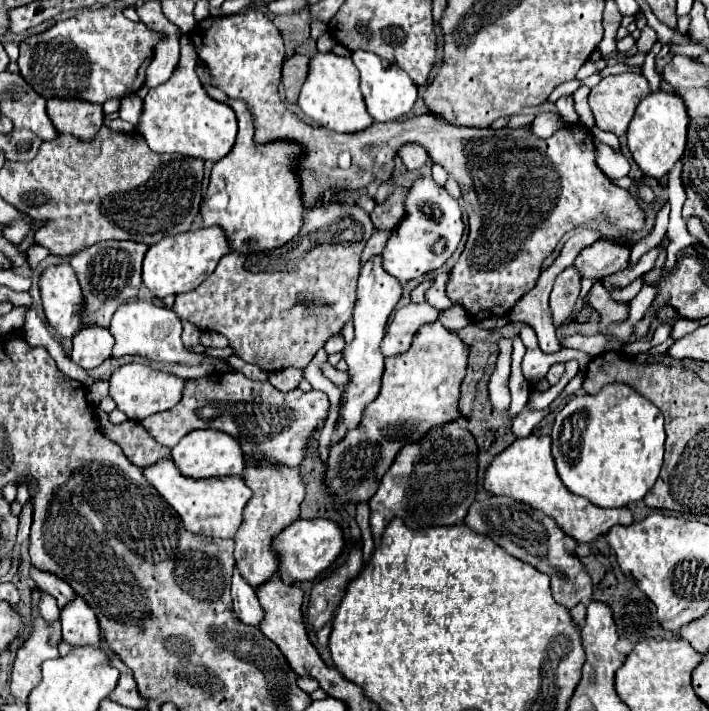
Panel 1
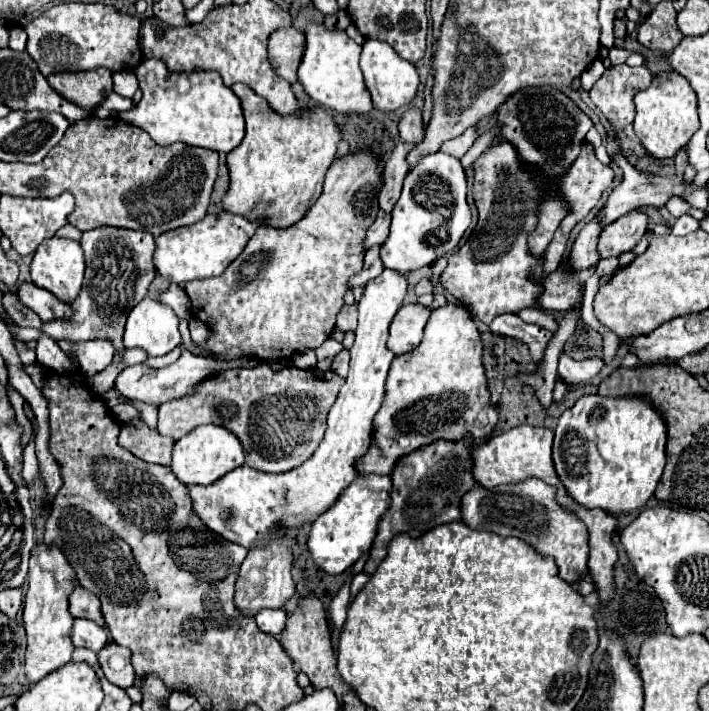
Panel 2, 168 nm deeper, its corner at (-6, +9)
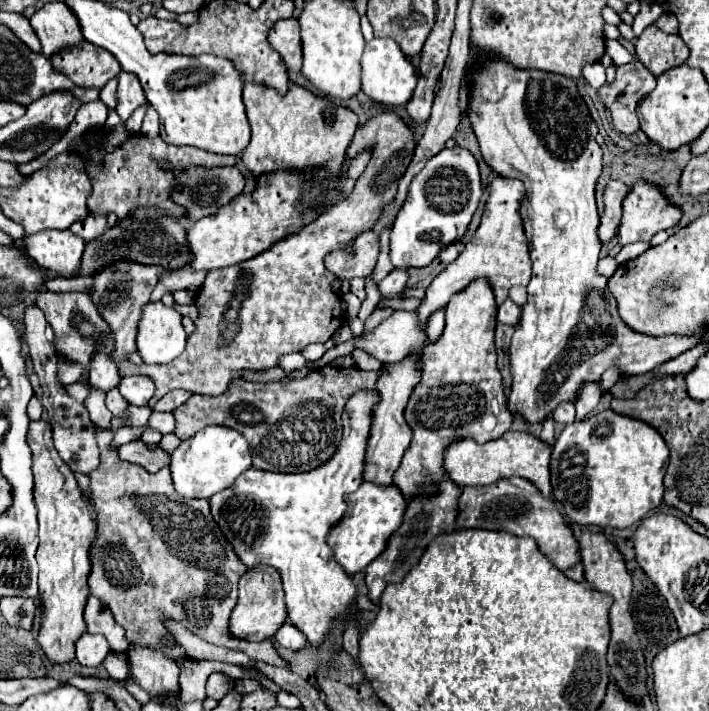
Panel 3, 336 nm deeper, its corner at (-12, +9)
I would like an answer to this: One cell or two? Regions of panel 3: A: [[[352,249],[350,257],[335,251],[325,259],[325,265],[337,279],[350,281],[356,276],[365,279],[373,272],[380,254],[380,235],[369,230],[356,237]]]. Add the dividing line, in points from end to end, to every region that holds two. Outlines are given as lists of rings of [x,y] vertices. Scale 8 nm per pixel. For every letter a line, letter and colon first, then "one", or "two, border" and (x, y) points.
A: one

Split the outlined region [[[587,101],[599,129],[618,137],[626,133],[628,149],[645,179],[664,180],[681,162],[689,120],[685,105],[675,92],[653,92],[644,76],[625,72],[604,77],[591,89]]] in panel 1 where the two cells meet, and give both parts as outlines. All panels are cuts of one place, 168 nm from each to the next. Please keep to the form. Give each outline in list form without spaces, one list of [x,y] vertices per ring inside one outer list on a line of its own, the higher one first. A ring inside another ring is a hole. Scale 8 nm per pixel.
[[[619,73],[604,77],[602,81],[592,88],[587,97],[590,110],[592,110],[595,125],[602,131],[609,131],[620,137],[627,133],[628,127],[634,118],[634,112],[639,103],[648,97],[653,91],[648,80],[641,74]]]
[[[664,90],[645,97],[634,112],[627,130],[628,149],[644,178],[664,180],[674,166],[681,162],[687,140],[688,114],[681,97]]]

